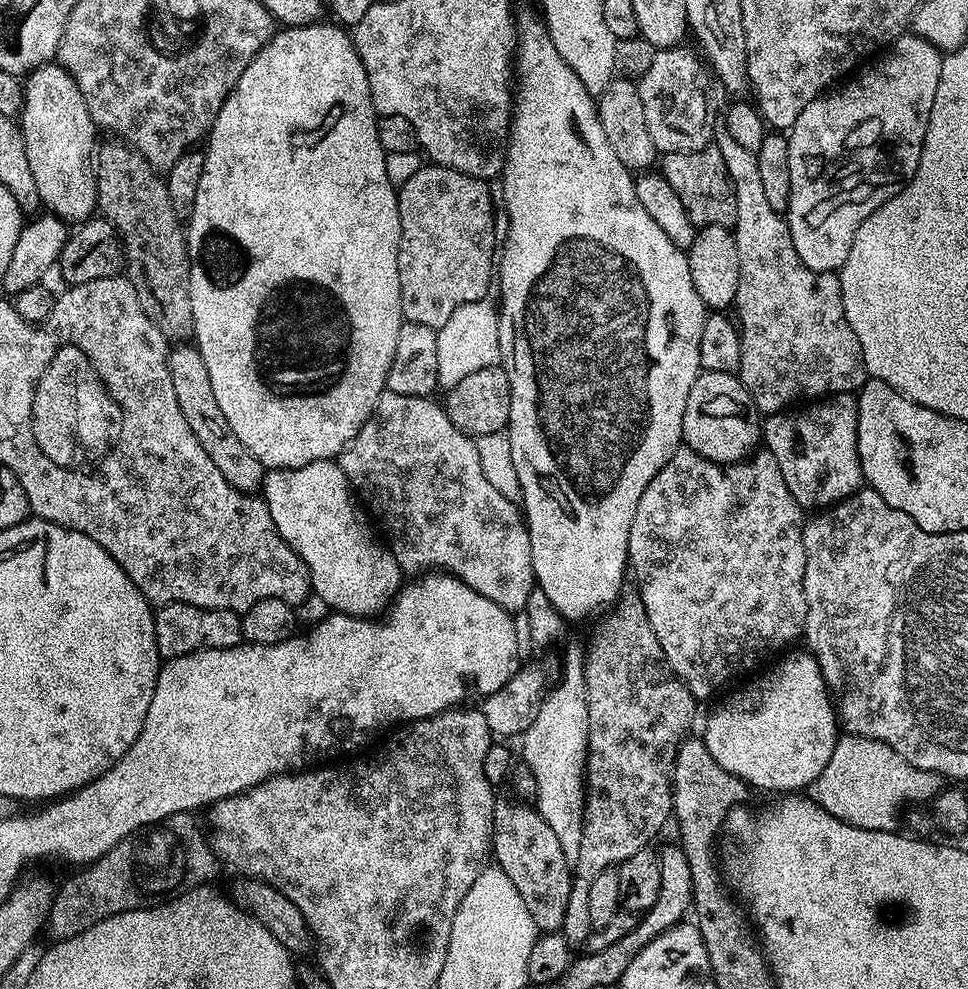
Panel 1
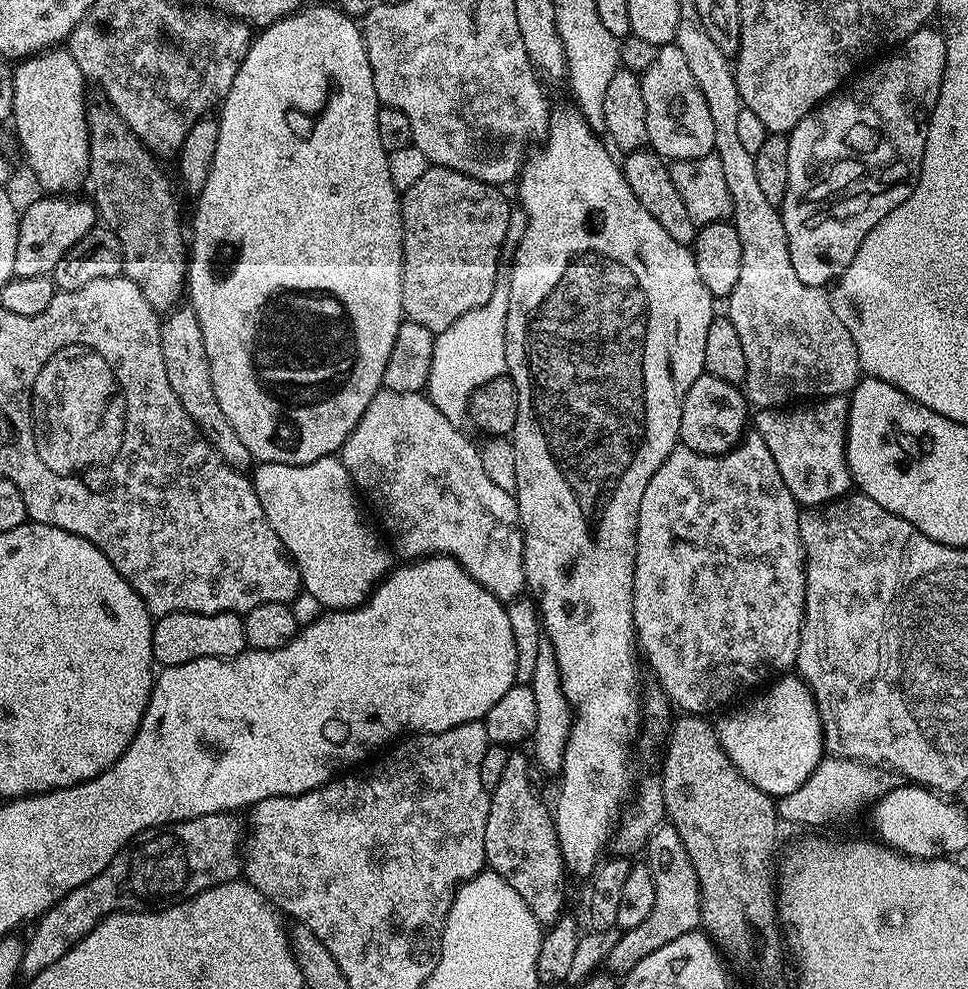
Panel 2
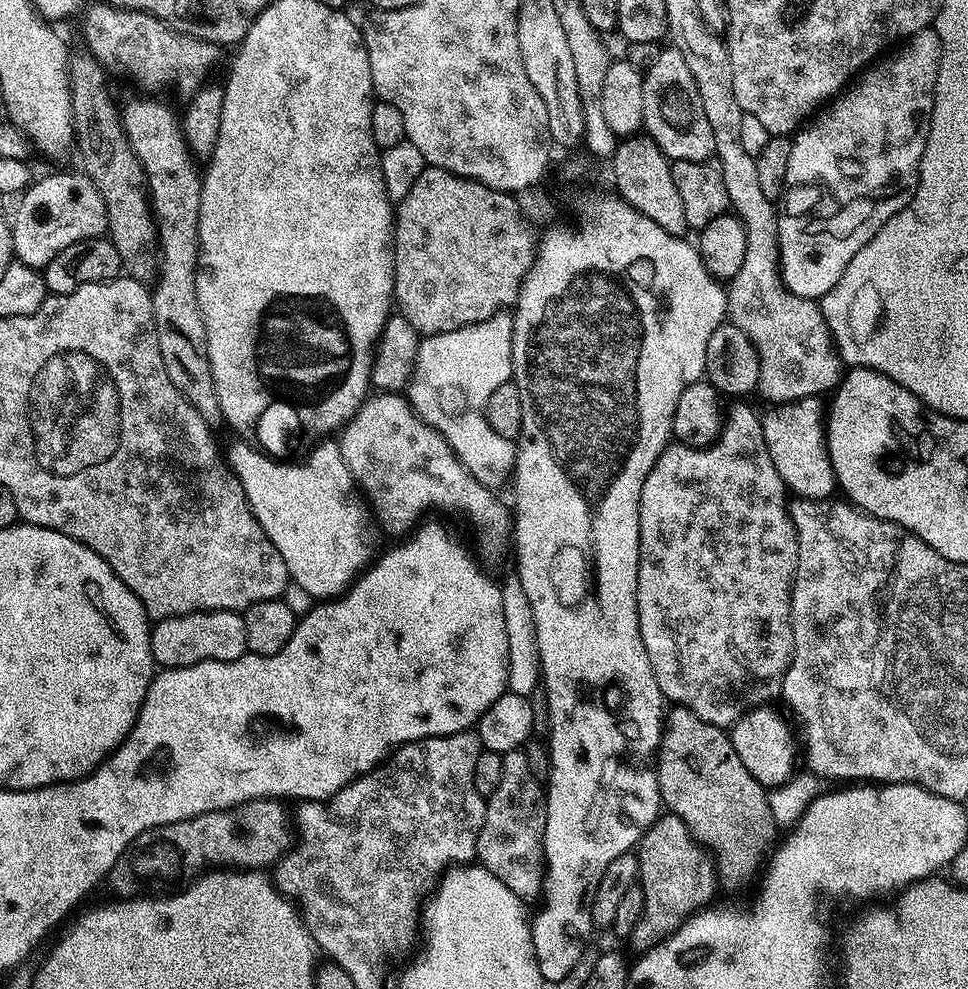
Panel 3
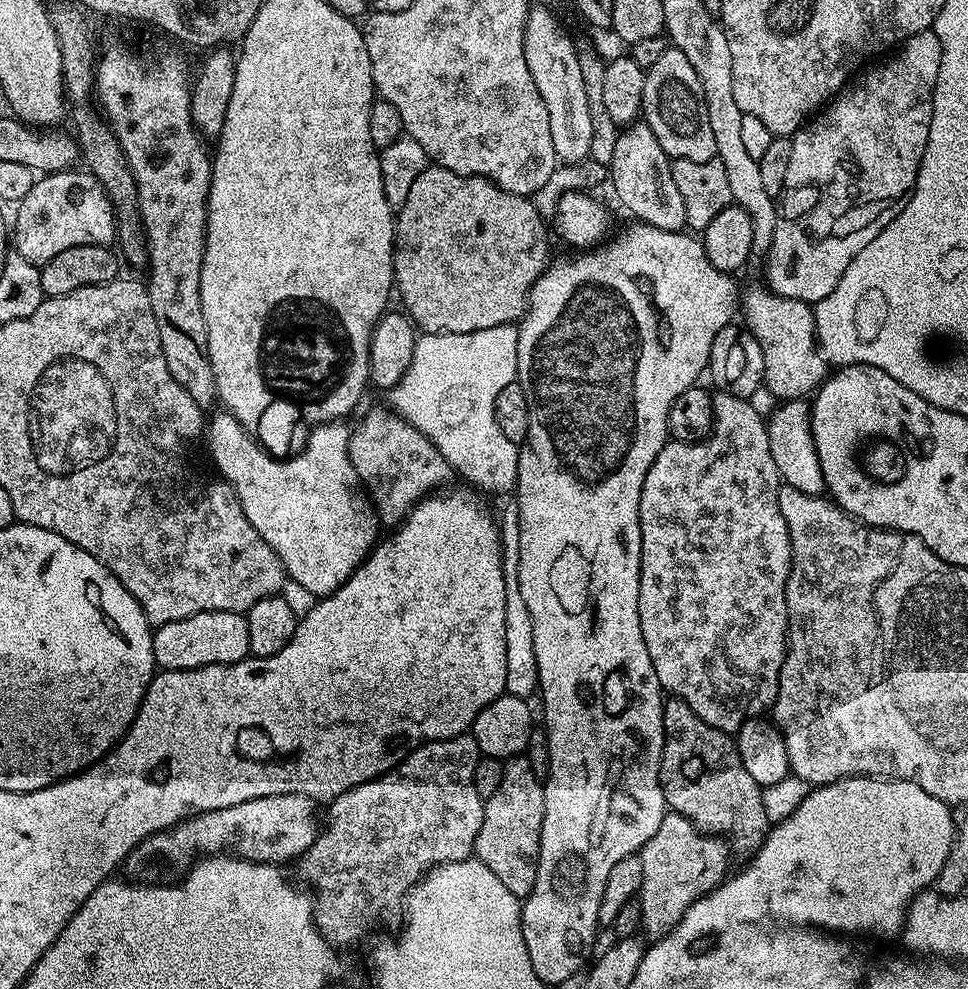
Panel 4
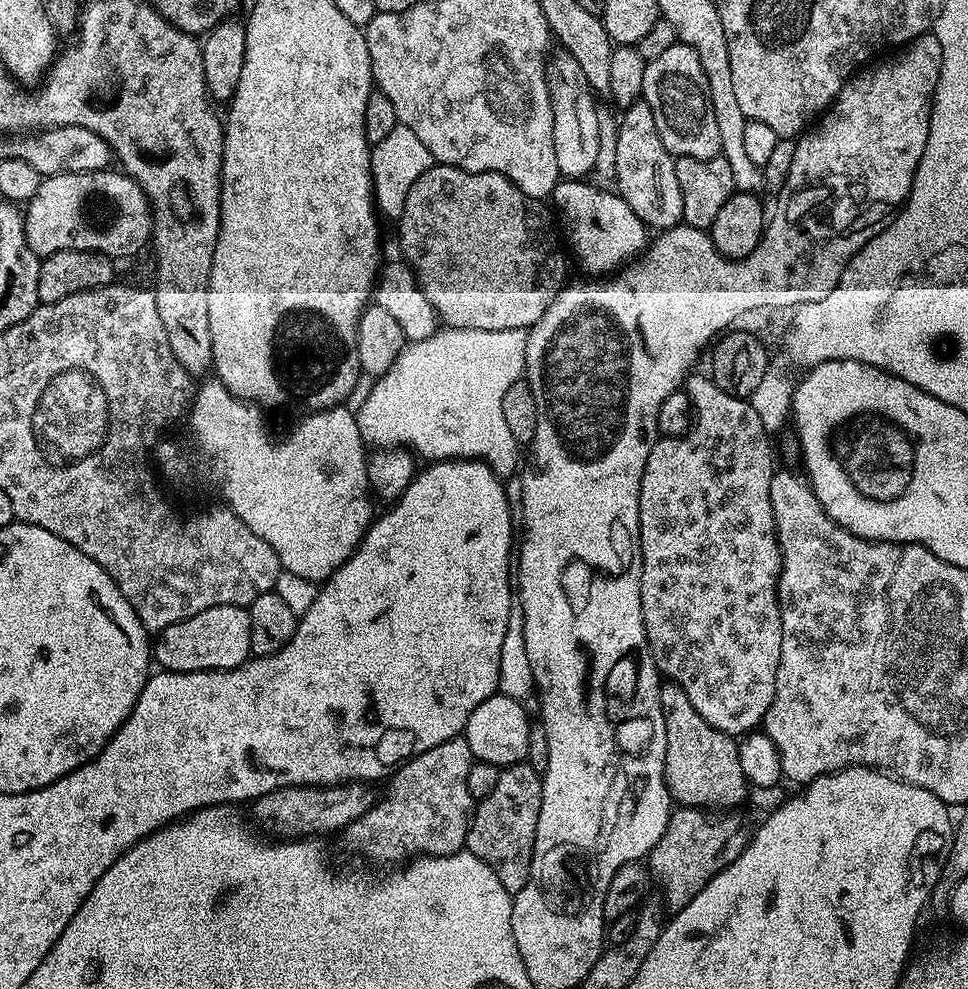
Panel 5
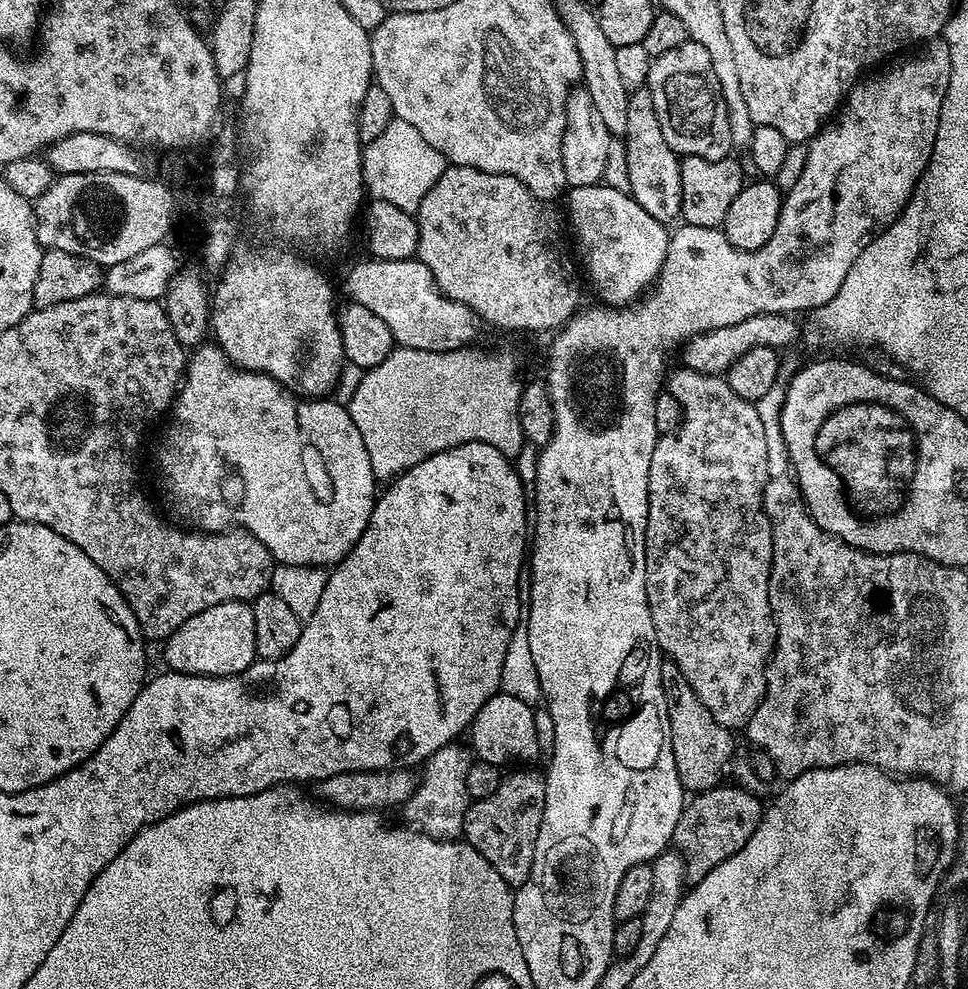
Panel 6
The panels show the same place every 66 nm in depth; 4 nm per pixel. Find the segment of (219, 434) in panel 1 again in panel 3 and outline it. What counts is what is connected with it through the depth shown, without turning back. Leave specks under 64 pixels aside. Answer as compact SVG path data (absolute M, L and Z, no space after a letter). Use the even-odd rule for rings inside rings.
M132 104L128 109L126 107L123 109L122 119L130 146L134 154L138 154L140 165L144 167L152 208L158 221L159 274L152 292L152 309L156 315L156 333L158 334L159 350L162 353L162 362L170 377L170 382L173 382L175 388L191 402L209 428L218 430L218 427L223 427L224 415L221 403L218 402L216 387L213 384L206 326L202 322L202 310L198 306L198 294L196 293L196 260L200 257L198 222L200 221L202 176L199 171L196 173L198 166L192 153L188 151L187 142L181 132L181 121L170 109L162 104Z

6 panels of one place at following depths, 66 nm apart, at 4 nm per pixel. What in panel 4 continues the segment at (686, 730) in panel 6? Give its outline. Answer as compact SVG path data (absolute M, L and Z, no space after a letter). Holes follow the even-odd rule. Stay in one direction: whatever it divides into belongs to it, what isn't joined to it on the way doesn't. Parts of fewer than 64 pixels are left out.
M675 698L664 701L664 734L660 785L665 805L694 822L700 831L723 838L733 853L751 857L768 837L770 821L762 806L762 786L742 766L735 739L710 722L702 722L686 702Z

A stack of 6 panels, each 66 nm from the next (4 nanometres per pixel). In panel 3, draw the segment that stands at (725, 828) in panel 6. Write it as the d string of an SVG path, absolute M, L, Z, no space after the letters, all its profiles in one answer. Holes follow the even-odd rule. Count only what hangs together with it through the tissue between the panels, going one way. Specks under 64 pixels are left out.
M661 814L645 830L634 855L640 863L638 883L644 891L644 917L626 938L636 954L649 952L670 934L674 934L690 917L713 903L718 877L709 853L697 844L686 822L671 814Z

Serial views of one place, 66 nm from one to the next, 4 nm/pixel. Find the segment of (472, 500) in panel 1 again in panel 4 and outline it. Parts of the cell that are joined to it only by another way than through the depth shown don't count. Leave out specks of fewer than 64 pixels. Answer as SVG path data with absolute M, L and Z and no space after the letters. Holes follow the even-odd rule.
M385 408L370 409L361 418L360 425L351 429L348 453L364 491L380 517L381 525L396 526L407 517L417 501L443 489L440 487L454 476L454 469L438 446L422 434L422 430L397 416L395 411Z

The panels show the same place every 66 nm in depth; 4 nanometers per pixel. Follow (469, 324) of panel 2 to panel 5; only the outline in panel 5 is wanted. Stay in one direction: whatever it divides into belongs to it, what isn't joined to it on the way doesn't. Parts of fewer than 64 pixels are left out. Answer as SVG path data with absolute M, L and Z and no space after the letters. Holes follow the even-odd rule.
M445 327L435 336L405 343L404 352L398 354L394 366L378 377L360 409L355 409L360 437L373 449L401 447L411 450L417 457L425 456L428 462L461 458L482 460L492 467L494 475L507 478L515 470L522 448L506 424L504 399L506 390L524 375L527 341L528 333L522 328L474 330Z

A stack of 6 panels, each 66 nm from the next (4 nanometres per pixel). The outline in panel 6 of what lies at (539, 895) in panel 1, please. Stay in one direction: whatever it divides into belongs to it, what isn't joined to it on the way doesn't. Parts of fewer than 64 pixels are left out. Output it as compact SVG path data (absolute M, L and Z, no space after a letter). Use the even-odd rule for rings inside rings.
M520 770L509 771L512 773L509 776L507 773L501 779L498 790L494 790L494 794L469 803L468 811L464 813L462 833L467 844L474 850L478 850L478 854L482 854L482 858L486 858L486 862L490 862L490 866L494 866L494 870L498 870L500 877L510 886L519 886L526 882L526 878L530 878L530 866L534 862L534 846L538 838L538 830L542 826L542 814L546 802L544 776L536 772L516 771Z

